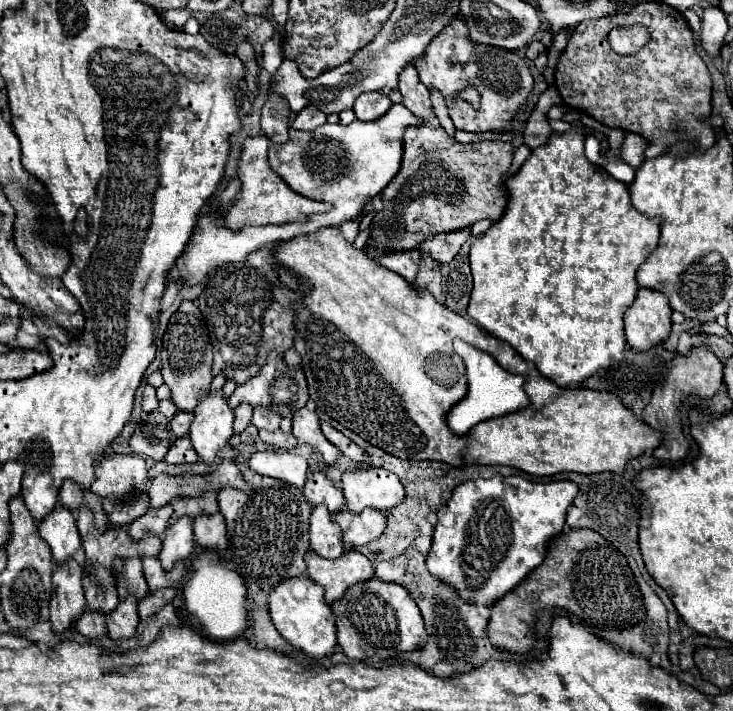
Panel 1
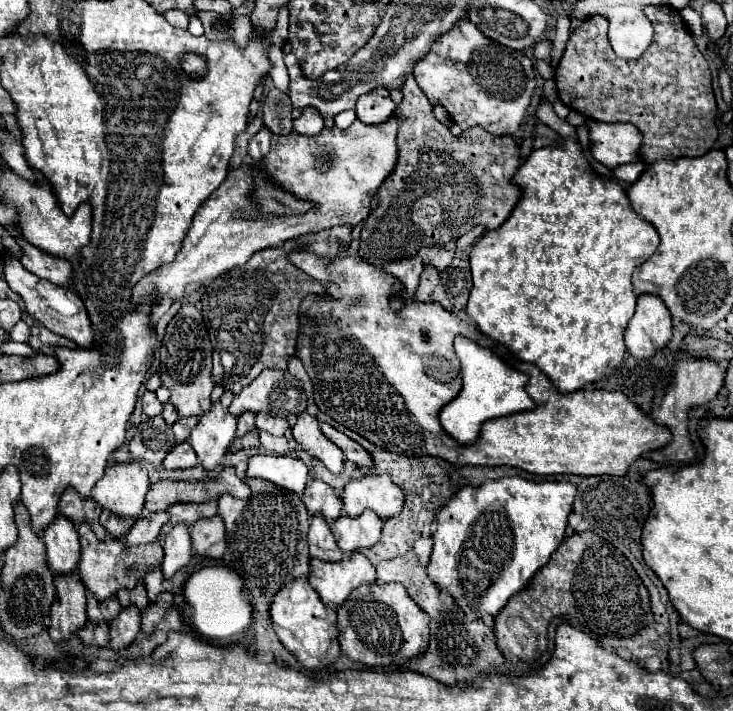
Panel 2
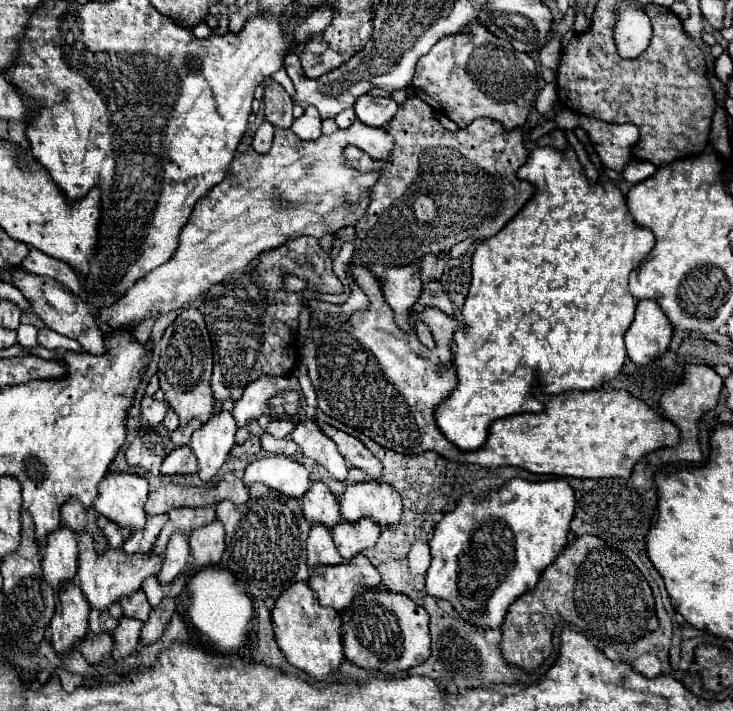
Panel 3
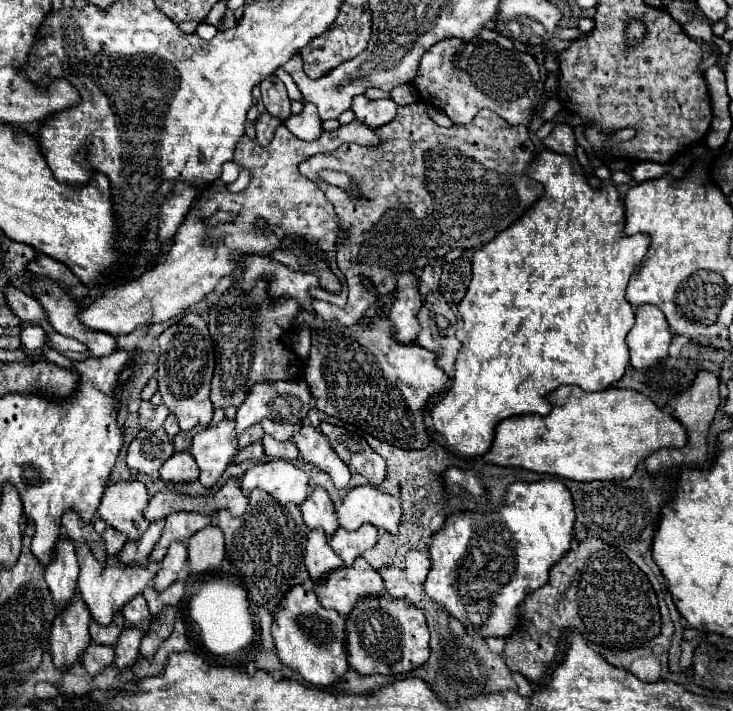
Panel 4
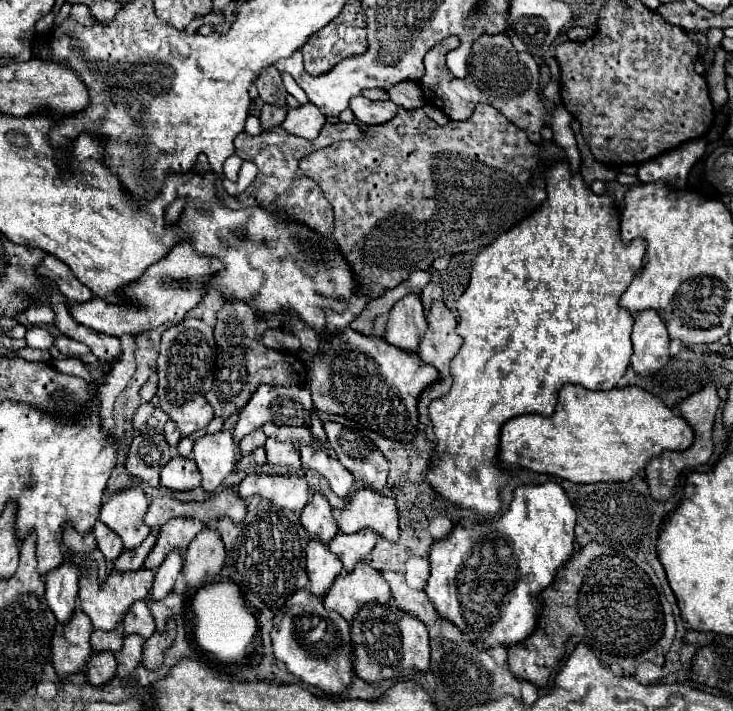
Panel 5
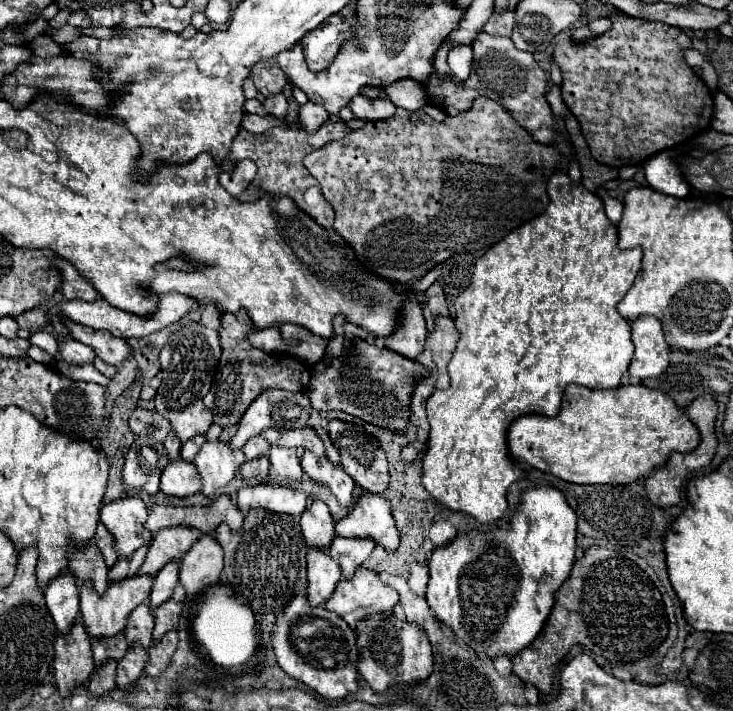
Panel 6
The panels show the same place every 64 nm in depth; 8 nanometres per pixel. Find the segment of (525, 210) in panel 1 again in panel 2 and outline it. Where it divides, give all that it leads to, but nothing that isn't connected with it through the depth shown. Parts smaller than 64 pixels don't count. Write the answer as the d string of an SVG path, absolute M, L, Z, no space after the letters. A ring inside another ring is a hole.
M562 138L560 146L546 146L540 150L532 150L532 154L526 158L526 162L518 168L514 182L524 188L524 194L522 194L522 200L518 202L518 208L514 208L514 212L510 214L506 224L502 224L502 228L490 232L490 234L484 234L472 248L470 266L472 266L474 286L470 290L466 314L474 320L480 334L494 340L496 344L504 346L512 360L538 366L548 376L548 380L556 386L558 392L562 392L562 394L564 392L576 392L576 390L582 390L588 384L594 384L594 382L602 380L604 376L612 374L614 368L618 368L622 364L624 354L626 354L624 330L626 330L628 320L632 318L634 308L636 308L636 294L632 290L630 278L632 278L634 268L640 266L642 262L646 262L646 258L650 254L654 254L660 240L658 240L654 226L634 214L634 210L628 202L628 196L624 194L624 190L620 188L618 182L604 180L604 178L598 178L596 174L592 174L590 164L588 164L586 156L582 154L580 144L572 138Z

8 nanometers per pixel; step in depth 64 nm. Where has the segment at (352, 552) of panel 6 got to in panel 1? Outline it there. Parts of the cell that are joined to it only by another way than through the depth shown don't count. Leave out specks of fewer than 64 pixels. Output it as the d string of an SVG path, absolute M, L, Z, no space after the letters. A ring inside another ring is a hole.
M366 508L360 514L350 514L348 510L342 510L332 518L342 530L344 548L366 546L368 542L378 540L386 528L386 516L380 510L372 508Z

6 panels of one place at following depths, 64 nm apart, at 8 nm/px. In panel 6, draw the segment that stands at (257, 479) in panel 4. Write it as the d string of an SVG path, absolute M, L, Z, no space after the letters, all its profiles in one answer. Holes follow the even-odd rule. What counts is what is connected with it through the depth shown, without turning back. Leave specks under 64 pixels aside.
M246 486L238 492L236 506L242 514L250 512L252 508L262 508L274 514L290 514L300 516L306 510L308 498L302 488L284 488L284 486Z

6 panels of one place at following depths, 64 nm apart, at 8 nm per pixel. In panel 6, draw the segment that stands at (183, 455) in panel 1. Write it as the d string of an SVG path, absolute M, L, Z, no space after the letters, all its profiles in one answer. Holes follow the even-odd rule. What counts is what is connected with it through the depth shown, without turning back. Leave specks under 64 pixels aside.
M184 460L170 462L162 472L160 490L166 496L178 496L178 498L186 498L200 492L200 476L194 464L188 464Z

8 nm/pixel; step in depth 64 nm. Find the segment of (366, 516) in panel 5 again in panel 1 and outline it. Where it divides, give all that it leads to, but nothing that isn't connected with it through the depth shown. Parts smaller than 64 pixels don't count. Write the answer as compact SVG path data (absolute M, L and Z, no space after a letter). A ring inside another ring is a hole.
M360 468L342 474L342 492L346 508L354 514L364 508L386 512L404 500L404 488L398 476L382 468Z

